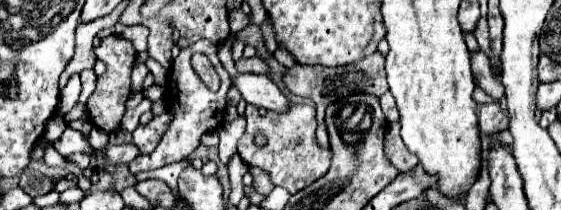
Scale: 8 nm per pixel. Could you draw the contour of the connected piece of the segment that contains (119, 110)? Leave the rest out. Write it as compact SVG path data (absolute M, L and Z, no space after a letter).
M110 35L110 37L102 39L102 43L96 47L96 57L106 63L106 73L102 77L98 77L96 89L88 99L88 117L96 127L104 129L106 133L112 133L120 127L120 119L126 111L126 99L132 93L130 73L132 73L134 61L136 61L136 51L128 39L122 39L118 35Z

